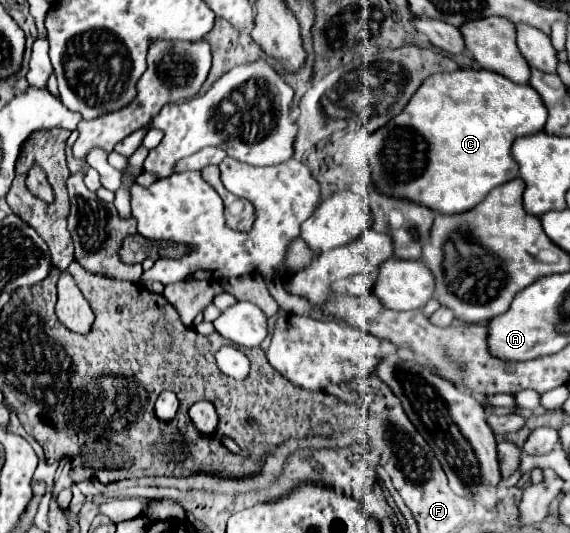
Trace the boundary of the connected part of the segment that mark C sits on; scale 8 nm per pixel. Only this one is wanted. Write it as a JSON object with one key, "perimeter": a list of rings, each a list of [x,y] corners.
{"perimeter":[[[456,70],[450,74],[432,74],[414,92],[406,108],[394,116],[388,124],[370,134],[370,154],[368,162],[372,168],[372,186],[398,200],[408,200],[434,210],[436,214],[462,214],[480,204],[484,196],[518,176],[518,164],[510,156],[512,142],[520,136],[536,134],[544,128],[548,118],[546,106],[540,94],[524,84],[514,84],[512,80],[490,72],[490,70]]]}

